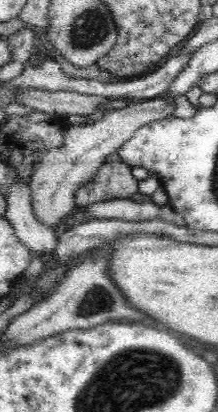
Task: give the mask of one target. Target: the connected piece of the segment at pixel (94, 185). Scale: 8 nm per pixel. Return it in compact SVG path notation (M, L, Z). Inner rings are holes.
M118 152L107 155L97 175L75 191L75 206L89 206L115 198L131 198L138 192L139 181L131 172L132 166L121 161Z

